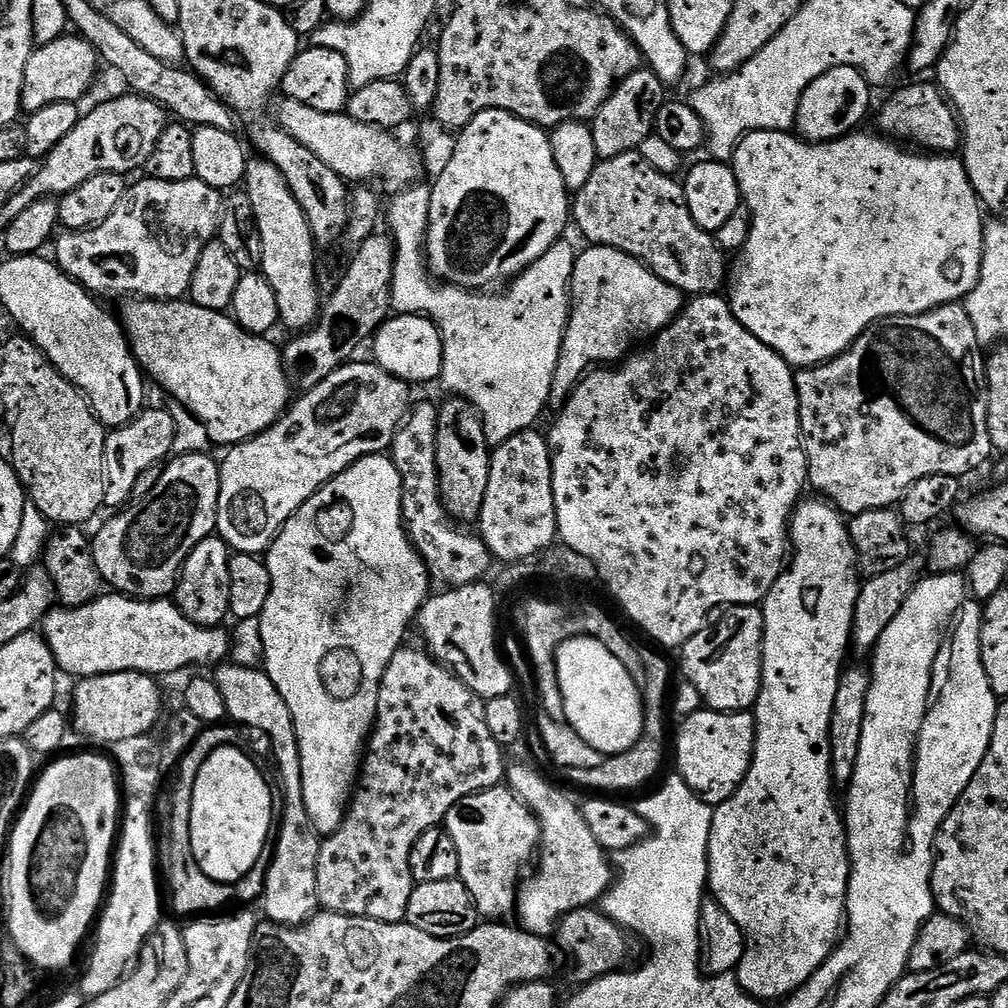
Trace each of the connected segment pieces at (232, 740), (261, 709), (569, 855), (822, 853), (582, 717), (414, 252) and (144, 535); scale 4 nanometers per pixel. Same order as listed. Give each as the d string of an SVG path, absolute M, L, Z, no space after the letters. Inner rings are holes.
M228 724L213 725L201 729L195 741L191 743L190 747L186 749L185 755L180 759L174 774L176 776L174 784L168 790L172 796L172 820L166 828L170 837L168 846L168 860L170 862L168 886L172 908L180 916L190 918L211 913L208 911L226 903L233 892L236 892L233 885L220 884L216 880L210 879L198 866L196 860L193 859L189 847L190 812L180 812L180 808L190 808L192 805L194 782L197 781L198 770L201 769L202 762L209 757L214 749L237 747L241 743L238 731L240 730L237 727ZM176 812L180 812L180 828L176 828Z
M224 662L215 669L214 679L218 690L222 692L222 698L226 700L227 719L240 726L245 724L248 728L257 728L262 735L269 736L272 739L272 752L276 755L276 768L280 771L280 788L284 791L284 817L281 820L279 817L278 820L278 835L274 840L276 853L273 854L272 861L268 864L268 873L264 876L264 897L261 898L260 904L264 907L265 914L268 915L265 917L273 924L287 924L289 926L302 924L305 920L311 920L318 908L316 866L322 840L312 828L302 798L302 770L300 769L300 755L298 754L298 738L294 730L294 722L290 718L290 710L286 706L286 702L282 702L282 694L278 694L274 682L269 678L267 672L259 667L247 668L231 662Z
M524 764L507 765L506 784L527 803L540 824L540 865L528 881L525 879L519 885L514 897L514 912L520 915L518 924L523 931L548 938L569 912L595 905L603 897L612 887L614 868L609 853L605 852L598 838L590 834L579 803L575 804L566 793L547 784L534 769Z
M823 498L808 499L801 499L800 503L796 505L796 511L792 513L790 544L794 551L791 553L790 563L780 573L778 582L774 582L774 586L768 592L768 597L762 601L764 665L760 679L760 693L754 709L756 749L752 755L752 765L746 778L738 786L738 790L734 790L734 794L730 798L726 798L726 802L715 805L708 842L707 891L710 893L711 899L720 903L730 914L730 918L734 918L734 922L738 922L738 926L744 934L744 952L741 953L740 961L734 969L736 982L740 989L747 992L749 996L765 1002L771 1002L771 1000L780 1002L791 996L792 993L802 988L809 977L815 974L817 969L832 955L846 924L848 875L852 869L852 865L848 862L848 831L844 829L844 818L838 807L838 800L836 804L835 798L832 797L832 788L834 789L832 741L828 739L828 735L830 734L830 714L834 710L834 694L838 694L840 674L846 664L844 650L847 651L851 639L854 606L860 593L861 581L856 580L856 576L858 577L856 550L852 546L848 525L840 509Z
M595 636L563 641L556 651L556 668L567 726L606 758L630 750L642 734L644 700L641 688L610 654L605 641Z
M417 182L412 185L411 188L405 188L404 191L395 193L391 197L392 200L392 205L389 206L387 205L386 208L386 220L388 216L388 224L392 229L390 229L390 235L392 238L393 244L396 245L396 261L394 262L394 278L392 279L392 306L391 306L391 311L393 313L402 315L402 316L427 316L428 319L432 320L434 322L434 326L436 329L440 332L440 337L442 338L442 374L440 375L439 378L439 383L441 385L445 384L446 387L449 388L451 395L456 398L463 398L468 401L469 404L472 405L473 408L476 409L477 415L480 416L480 421L481 423L484 424L484 433L486 434L486 438L488 439L489 445L495 446L497 444L501 444L502 442L506 442L509 440L511 436L514 434L518 434L519 432L526 432L529 431L533 427L532 424L535 422L536 419L539 418L540 415L543 414L544 412L544 407L547 409L549 407L551 398L552 398L552 379L554 378L554 370L558 366L558 358L560 357L560 344L564 340L564 331L566 330L566 326L568 325L568 313L570 311L570 289L572 286L572 271L574 270L574 266L576 265L576 258L578 255L577 249L572 249L570 245L567 244L567 239L561 238L557 240L556 244L554 246L550 246L550 250L546 250L546 254L542 254L542 258L538 258L536 261L533 262L533 264L525 270L525 272L521 272L519 276L516 277L515 280L511 281L505 287L503 290L505 292L500 292L497 294L497 296L488 296L492 294L485 294L483 291L480 290L469 290L466 288L460 288L456 284L446 284L443 282L437 282L433 277L430 275L427 267L426 267L426 241L428 239L428 215L430 214L430 198L432 197L432 189L429 187L429 185L426 183L424 185L424 182Z
M191 452L185 456L177 455L175 458L169 459L163 465L164 473L154 483L154 488L149 493L141 495L139 498L133 499L127 506L119 509L100 529L97 530L96 536L91 537L92 553L94 554L94 562L98 566L101 581L105 585L108 584L113 593L130 596L133 600L163 600L171 597L176 590L176 581L180 579L180 570L183 568L186 558L194 550L194 546L198 546L198 542L202 542L208 536L216 532L216 515L218 514L218 494L220 493L220 466L219 463L207 452Z

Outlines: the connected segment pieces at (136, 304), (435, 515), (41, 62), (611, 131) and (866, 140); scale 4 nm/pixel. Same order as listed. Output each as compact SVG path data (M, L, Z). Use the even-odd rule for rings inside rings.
M132 298L127 303L118 312L118 319L129 344L132 345L132 355L136 357L136 363L151 379L153 376L176 402L199 418L202 426L206 426L213 445L231 446L249 440L252 436L259 436L288 411L294 388L284 372L281 349L275 348L268 341L270 339L243 329L231 315L206 310L188 298Z
M434 403L411 405L403 424L392 439L390 455L398 474L402 478L402 518L413 546L423 558L429 577L445 589L461 588L485 579L488 567L494 564L490 550L475 531L467 532L467 527L454 526L454 521L440 499L438 482L438 462L436 461L436 427L438 408Z
M65 34L54 42L39 45L26 62L26 74L20 91L21 109L31 114L54 102L83 101L96 64L98 65L97 52L76 34Z
M644 66L626 77L621 84L617 84L615 90L610 94L610 98L606 98L606 102L600 107L598 114L593 116L590 121L590 127L594 134L594 150L600 160L609 160L618 154L635 152L647 136L653 135L655 116L666 101L664 92L666 92L666 86L663 82L656 77L655 72Z
M853 130L847 136L823 142L809 142L791 131L749 132L739 137L736 150L732 153L730 163L738 178L741 201L750 213L751 235L761 236L764 240L749 238L744 247L735 253L733 260L736 261L733 264L731 261L730 271L726 276L726 299L732 307L734 318L738 318L738 322L742 322L746 330L754 334L754 338L773 348L796 370L815 368L817 364L824 364L842 355L870 325L888 316L913 316L929 312L932 308L941 308L944 304L963 301L974 290L980 277L986 216L982 211L980 198L966 174L963 159L952 154L903 152L895 139L875 131L864 131Z

